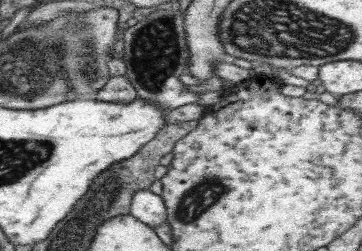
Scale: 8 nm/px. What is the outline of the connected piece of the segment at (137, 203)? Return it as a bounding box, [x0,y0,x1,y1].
[129,190,167,229]

